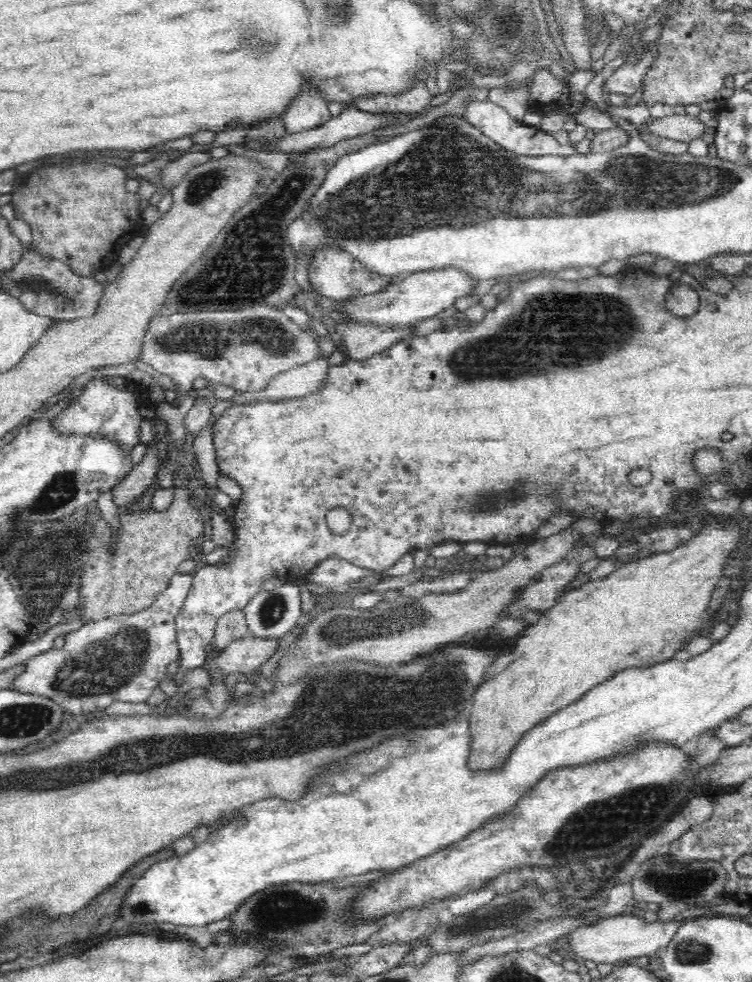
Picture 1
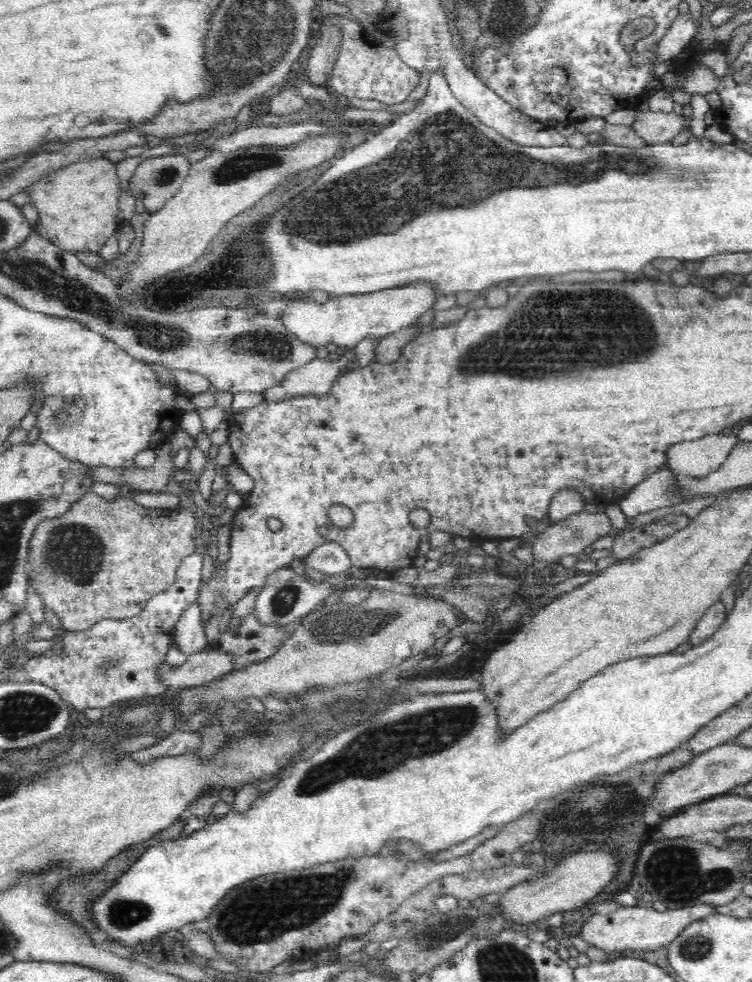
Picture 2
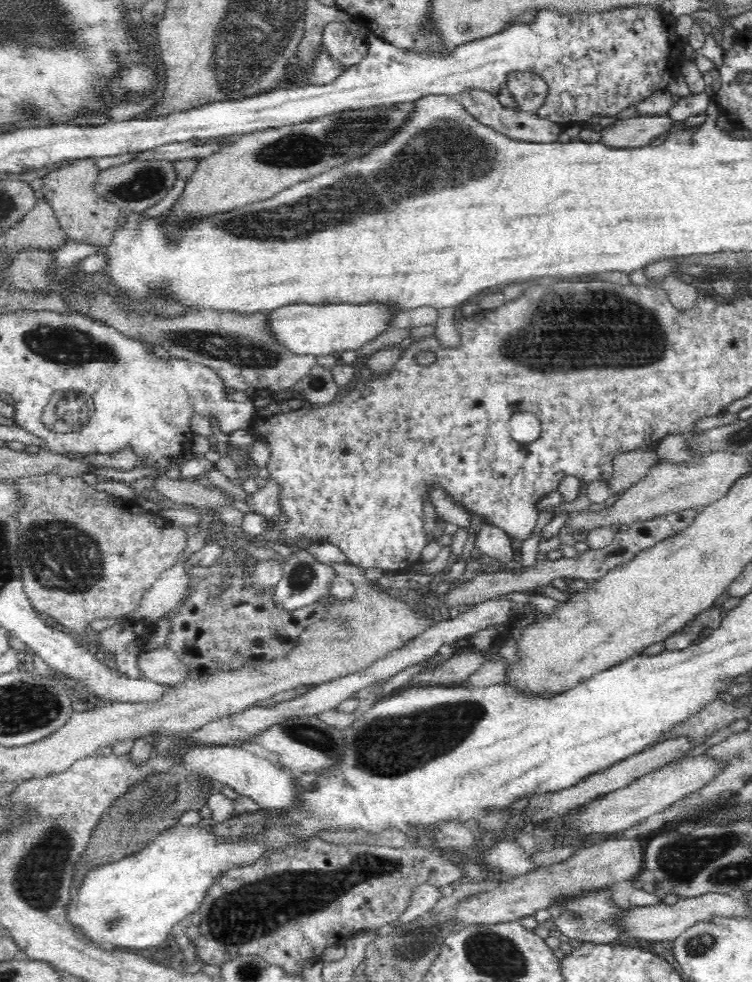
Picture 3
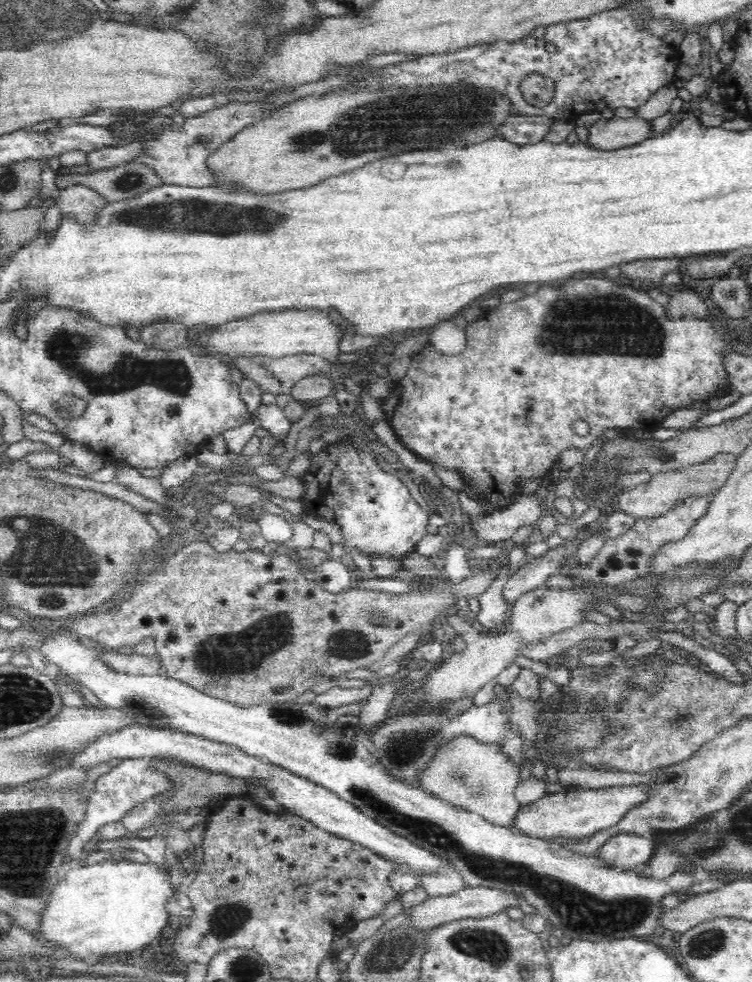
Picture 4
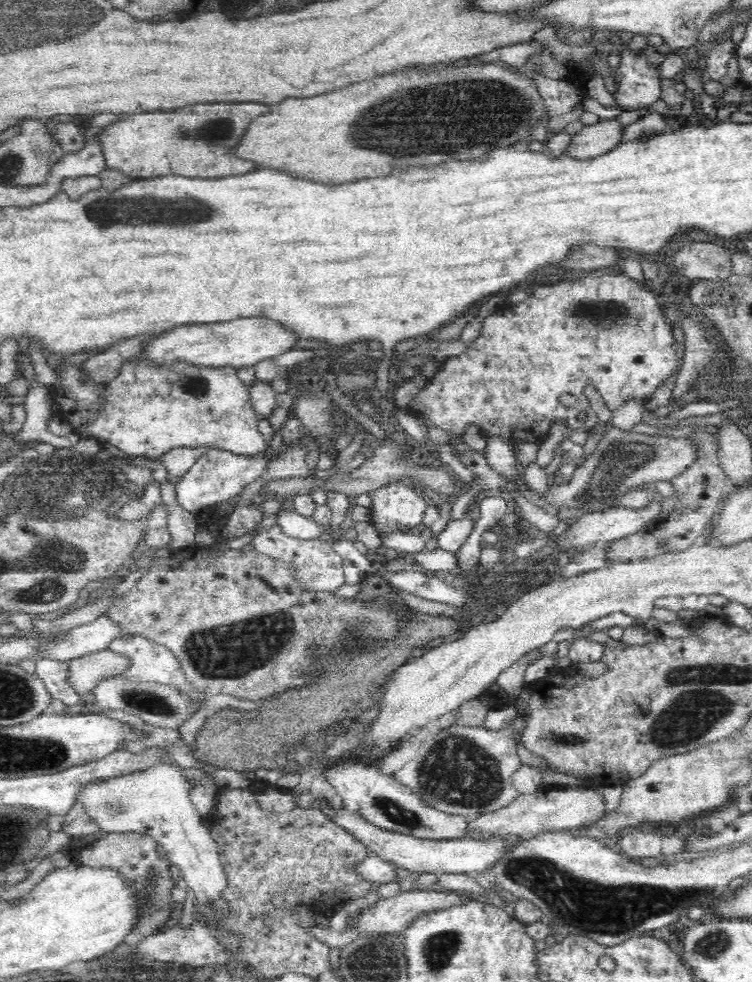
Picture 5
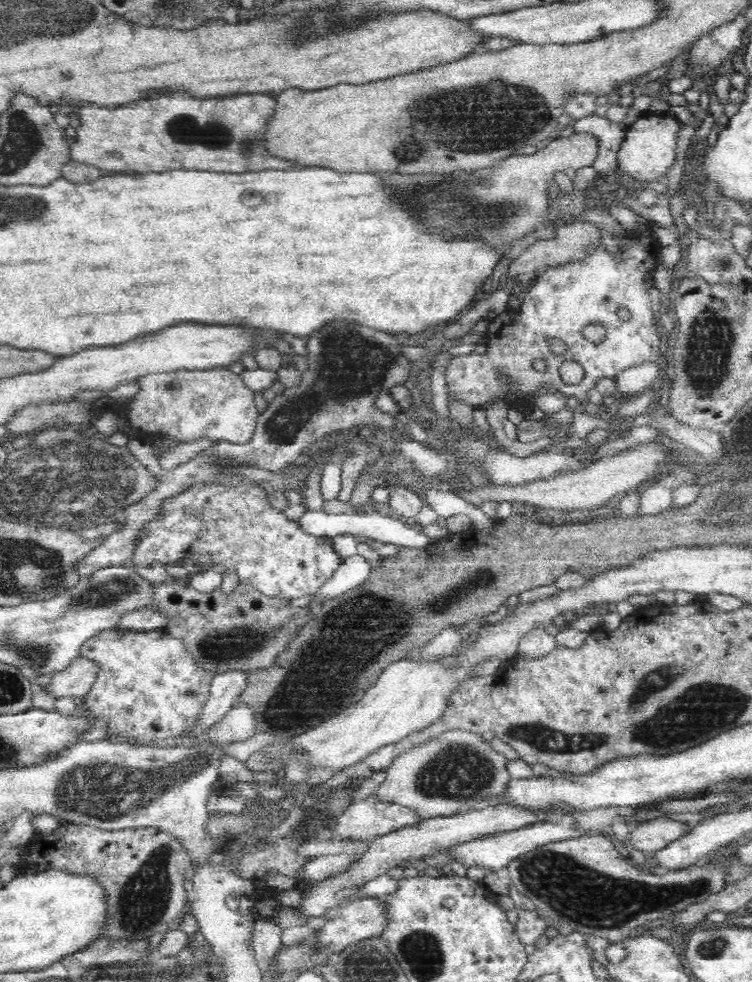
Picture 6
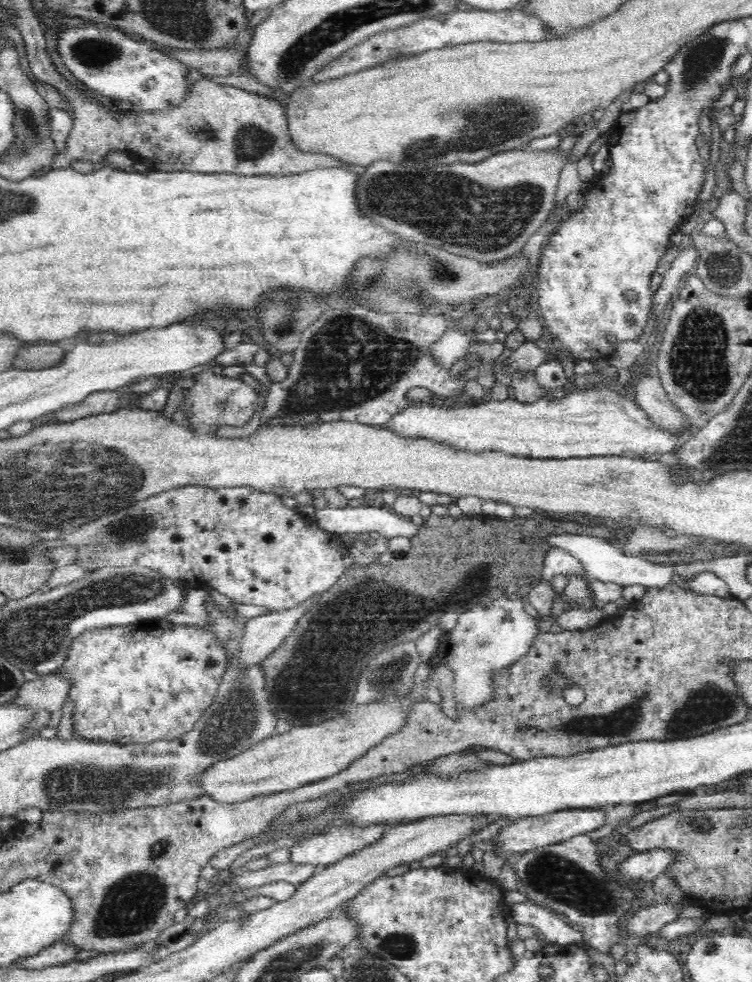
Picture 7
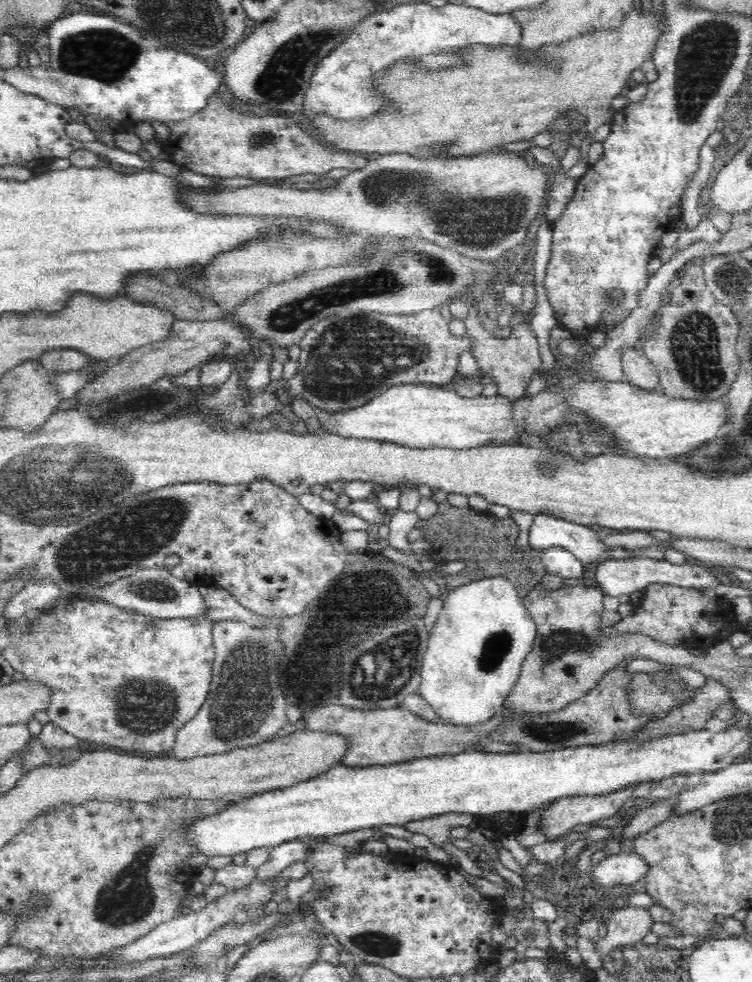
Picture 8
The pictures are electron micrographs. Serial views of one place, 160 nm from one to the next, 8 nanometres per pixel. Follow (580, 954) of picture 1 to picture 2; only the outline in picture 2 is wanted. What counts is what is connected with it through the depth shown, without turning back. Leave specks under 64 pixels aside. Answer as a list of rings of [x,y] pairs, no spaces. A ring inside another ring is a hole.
[[[708,905],[691,906],[666,910],[664,912],[655,911],[653,908],[629,906],[616,908],[606,914],[594,914],[584,919],[579,928],[578,936],[586,945],[598,948],[606,952],[609,958],[614,952],[636,952],[636,950],[658,950],[662,946],[668,946],[691,922],[706,918],[710,914],[716,914],[715,907]]]

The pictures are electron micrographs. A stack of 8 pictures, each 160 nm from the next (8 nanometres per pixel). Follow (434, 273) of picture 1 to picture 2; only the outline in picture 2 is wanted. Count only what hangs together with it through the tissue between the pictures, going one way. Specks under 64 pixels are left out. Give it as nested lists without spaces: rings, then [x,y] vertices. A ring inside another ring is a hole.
[[[428,279],[391,287],[390,290],[376,290],[367,294],[344,294],[330,297],[324,304],[317,304],[312,298],[304,301],[289,301],[288,308],[279,315],[291,334],[314,347],[334,343],[340,347],[352,348],[367,337],[386,337],[401,328],[410,328],[426,311],[433,308],[439,296],[445,292]]]

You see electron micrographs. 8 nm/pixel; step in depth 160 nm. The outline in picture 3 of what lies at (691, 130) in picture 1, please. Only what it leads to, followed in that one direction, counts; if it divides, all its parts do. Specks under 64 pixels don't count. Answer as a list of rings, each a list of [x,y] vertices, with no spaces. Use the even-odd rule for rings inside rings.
[[[648,114],[641,117],[620,117],[612,126],[601,130],[601,142],[614,147],[641,147],[658,136],[666,136],[674,126],[668,114]]]

